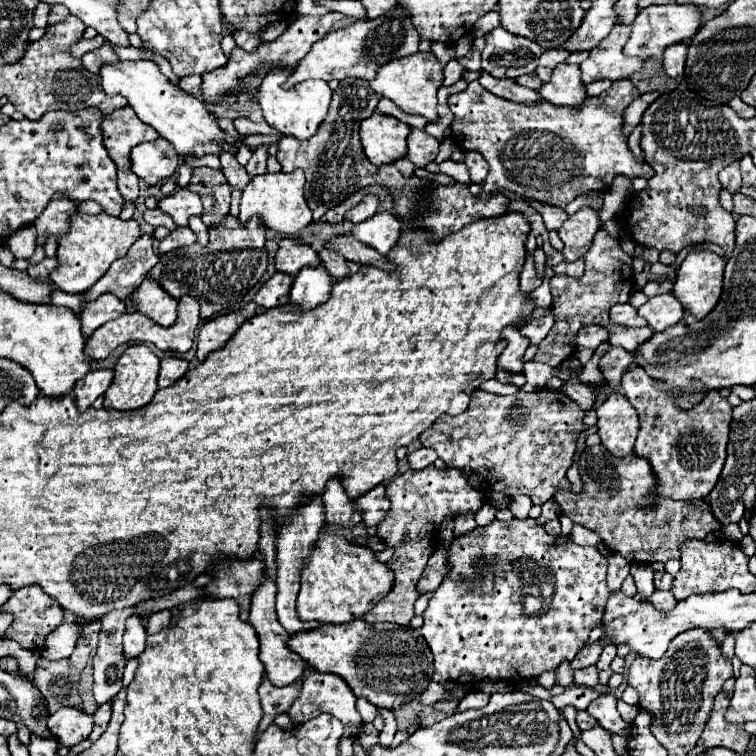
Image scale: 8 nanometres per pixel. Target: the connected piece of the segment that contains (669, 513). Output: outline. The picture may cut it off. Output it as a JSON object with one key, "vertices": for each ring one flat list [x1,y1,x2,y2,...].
{"vertices":[[593,446,585,448,579,456,579,474,583,480,583,492,573,494,571,490,559,490,555,494,555,500,559,502,565,516,569,516,575,524,581,524,593,532,599,534,603,544,611,552,619,552,629,562,667,562,671,558,679,558,679,546,685,540,703,540,709,532,715,532,721,528,721,524,713,518,709,510,709,502,673,502,665,498,657,498,653,494,653,472,649,470,649,462,645,458,637,458,635,454,629,454,625,458,613,458,607,454,605,446]]}

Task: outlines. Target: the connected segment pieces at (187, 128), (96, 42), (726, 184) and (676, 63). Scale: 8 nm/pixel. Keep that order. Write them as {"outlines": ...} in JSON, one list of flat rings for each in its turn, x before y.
{"outlines":[[[137,60,137,62,119,62,119,64,105,64,101,68,101,84,109,96,121,94,129,100,129,106,135,114,155,128,159,136,169,140,179,154,195,152,197,158,205,154,219,154,221,144,225,142,223,130,217,126,217,120,209,114,205,104,173,86,167,76,161,74,159,66,151,60]],[[95,36,93,40,81,40,81,42,77,42,77,44,73,44,71,46,71,54,75,56,75,58,81,58,83,54,87,54,87,52,91,52,91,50,97,50,101,44,103,44,105,40,101,38,101,36]],[[733,162,733,164,729,164,725,170,721,170,721,172,719,172,719,182,721,182,721,186,723,186,727,192,731,192,731,194,739,192,739,188,741,188,739,162]],[[673,44,663,52,663,68,669,78,681,82,683,80,683,68,687,58,687,46,685,44]]]}

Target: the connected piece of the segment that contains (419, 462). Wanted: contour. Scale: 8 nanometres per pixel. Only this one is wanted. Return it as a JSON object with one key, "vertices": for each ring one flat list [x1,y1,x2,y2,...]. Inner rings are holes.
{"vertices":[[419,448,419,450,415,450,415,452,411,452,407,456,411,470,423,470,429,464,433,464,435,458,437,458,437,452,435,450,429,450,429,448]]}

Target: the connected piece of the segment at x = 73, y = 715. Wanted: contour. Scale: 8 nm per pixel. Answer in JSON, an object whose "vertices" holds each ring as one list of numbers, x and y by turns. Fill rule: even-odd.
{"vertices":[[61,708,49,716,47,726,61,746,75,746,89,738,93,728,93,718,79,708]]}

